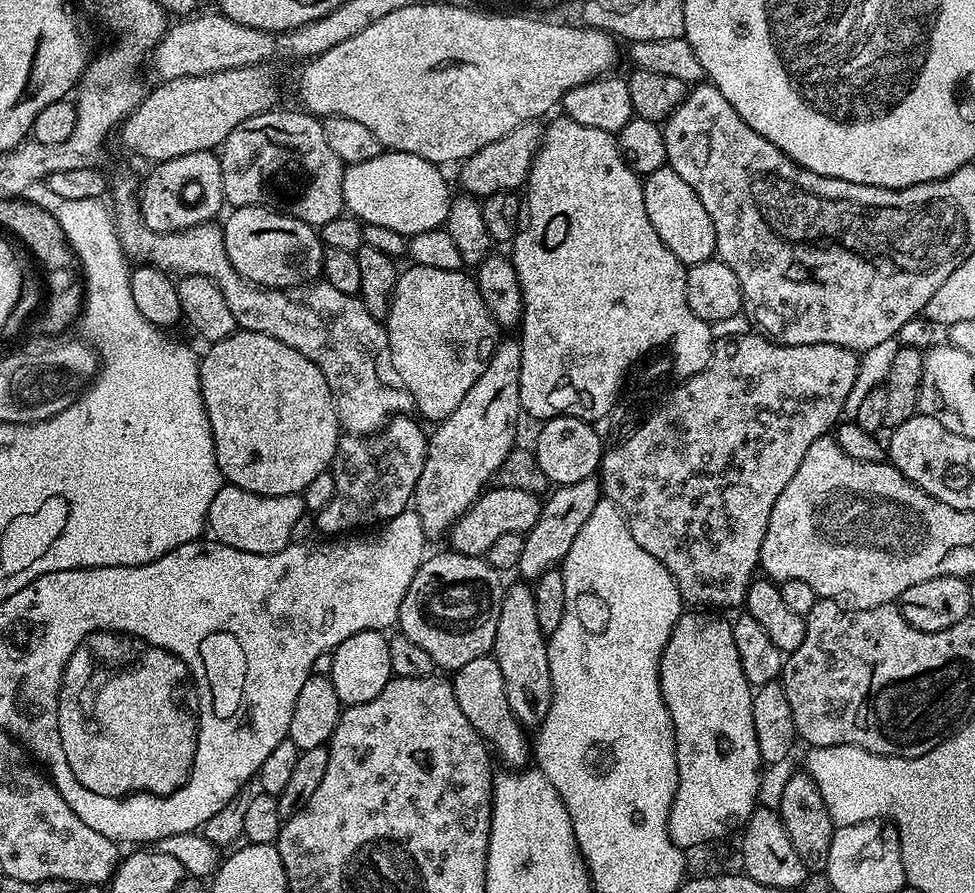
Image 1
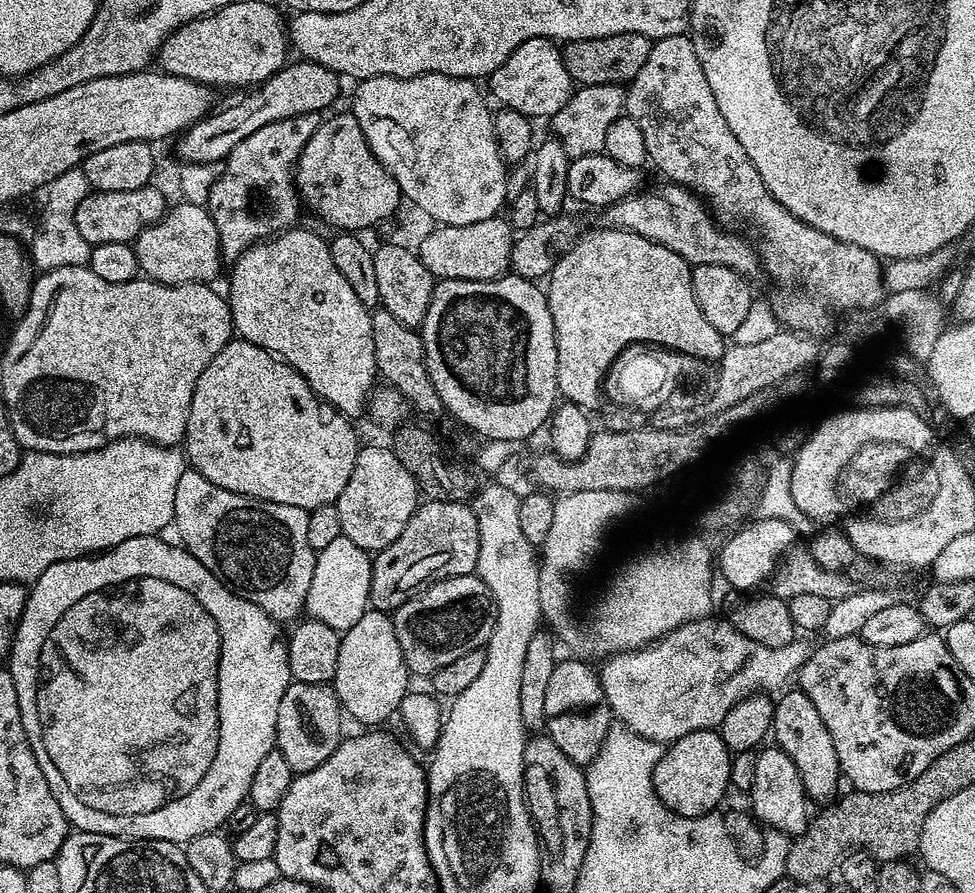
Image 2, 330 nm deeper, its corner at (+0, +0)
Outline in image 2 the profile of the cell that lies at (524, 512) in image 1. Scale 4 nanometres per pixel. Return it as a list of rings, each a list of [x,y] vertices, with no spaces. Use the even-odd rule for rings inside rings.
[[[428,500],[417,507],[410,522],[406,524],[406,530],[402,530],[399,538],[390,542],[390,546],[386,546],[381,552],[375,553],[372,561],[368,603],[375,611],[391,614],[404,605],[406,594],[429,582],[446,580],[449,576],[473,575],[476,572],[476,563],[479,557],[480,526],[476,513],[472,511],[471,507],[459,500]]]

